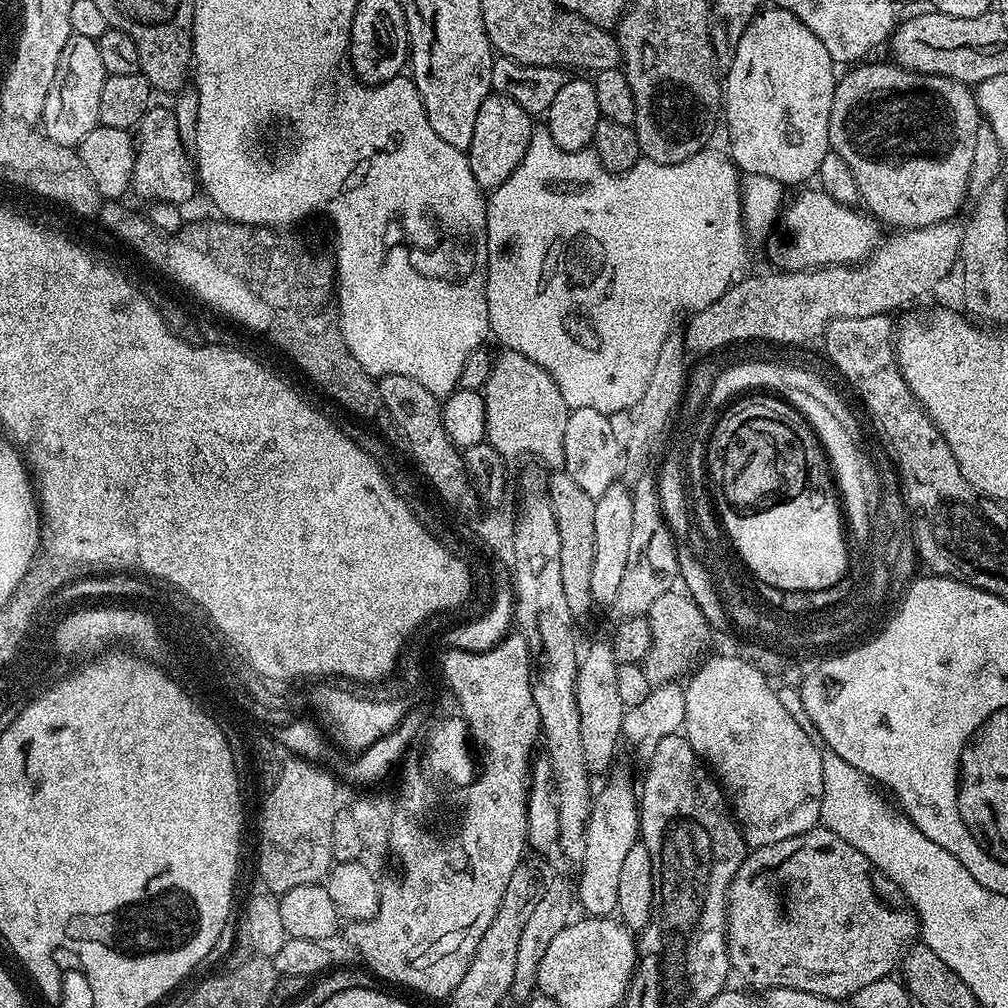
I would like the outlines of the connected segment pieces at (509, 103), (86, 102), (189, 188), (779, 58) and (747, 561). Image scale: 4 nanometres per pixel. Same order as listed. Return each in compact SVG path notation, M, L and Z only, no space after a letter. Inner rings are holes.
M491 94L485 98L482 110L478 110L478 119L474 122L474 138L470 138L466 153L470 170L480 188L491 190L502 186L502 182L506 182L506 178L518 170L534 131L532 122L533 117L527 110L510 97Z
M73 34L58 58L58 70L54 70L54 82L50 82L50 94L41 112L39 123L45 136L54 143L71 148L82 142L82 138L100 124L98 101L102 95L105 70L98 54L96 41Z
M149 107L134 132L136 161L133 164L131 187L144 202L161 200L167 204L184 203L198 192L198 177L193 157L178 138L178 122L174 122L171 107Z
M767 8L753 16L746 34L738 38L738 50L734 50L732 63L726 68L728 77L725 75L722 80L722 116L728 119L728 136L732 139L730 159L741 173L749 176L770 178L785 186L804 186L819 173L822 158L830 150L830 106L838 72L818 34L802 26L786 9Z
M780 398L775 399L769 404L748 404L745 408L738 409L737 412L730 414L728 412L716 425L715 433L711 439L710 455L707 457L710 484L714 489L714 508L718 513L724 536L730 541L735 555L739 557L755 579L768 582L772 586L791 587L799 592L818 591L824 587L834 586L839 579L842 579L844 572L849 569L846 524L842 519L842 504L838 499L838 489L830 471L829 460L812 425L789 403Z

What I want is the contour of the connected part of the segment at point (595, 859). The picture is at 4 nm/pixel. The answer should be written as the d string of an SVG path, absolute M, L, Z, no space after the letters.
M624 780L610 783L598 796L595 797L590 810L590 819L584 829L584 850L581 855L582 872L580 878L576 880L576 898L580 902L585 913L591 916L609 916L617 909L617 894L619 883L619 872L622 870L623 859L626 858L627 851L639 839L640 816L638 798L634 789Z

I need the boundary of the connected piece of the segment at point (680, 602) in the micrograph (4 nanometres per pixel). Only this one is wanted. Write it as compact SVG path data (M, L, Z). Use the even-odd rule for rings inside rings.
M683 586L662 594L662 598L658 598L654 606L650 606L646 623L652 631L652 645L643 653L642 667L646 682L650 682L652 689L687 677L701 663L702 657L709 651L708 643L714 637L712 628L695 604L694 598Z

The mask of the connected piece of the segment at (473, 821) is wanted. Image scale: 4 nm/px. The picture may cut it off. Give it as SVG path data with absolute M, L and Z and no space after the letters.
M518 630L499 640L493 648L488 648L485 652L471 652L465 648L452 648L444 656L444 680L452 687L452 692L456 695L456 700L460 703L458 712L461 714L470 729L471 739L475 747L481 748L480 758L478 757L478 771L474 779L467 787L465 794L465 806L468 807L468 821L464 824L464 836L460 840L436 840L436 836L428 836L428 832L420 832L412 820L396 820L396 828L390 824L386 828L386 836L390 841L390 852L396 855L396 860L400 863L400 868L404 873L401 874L400 880L392 880L381 883L380 885L380 905L375 914L370 919L362 920L351 925L352 944L360 952L361 956L368 962L367 967L375 970L379 979L386 979L390 982L398 983L412 988L426 996L432 998L449 997L453 995L455 988L460 984L466 970L471 965L471 960L478 950L479 940L486 934L487 927L490 926L500 903L503 900L503 894L506 892L507 883L510 882L511 875L516 868L522 864L520 855L526 849L528 839L528 789L530 787L530 759L528 755L532 752L532 747L538 744L542 736L540 727L540 715L538 706L534 706L532 697L532 678L534 675L534 665L532 662L532 651L526 642L526 638Z

